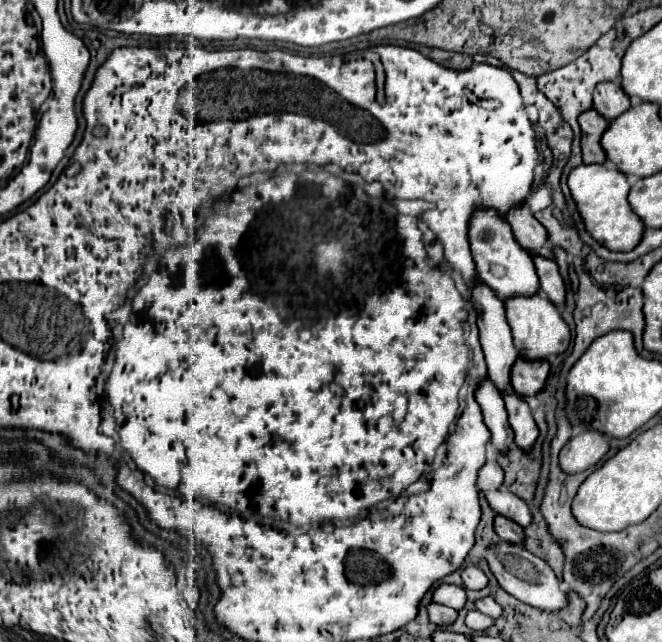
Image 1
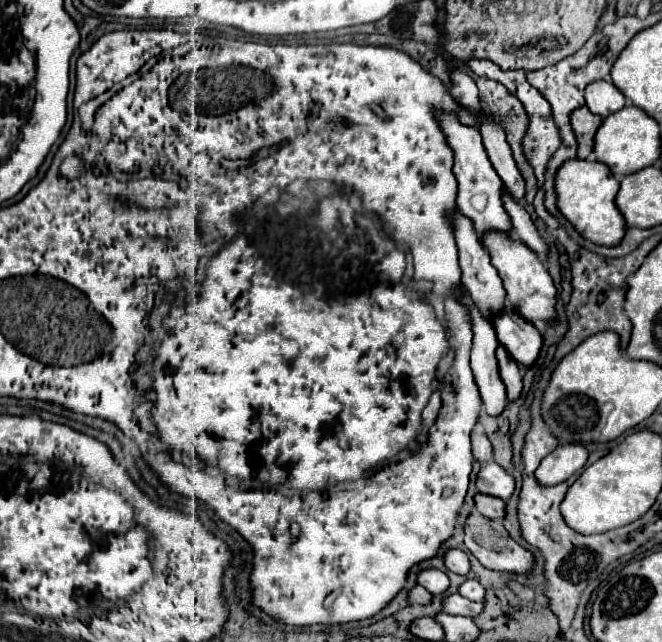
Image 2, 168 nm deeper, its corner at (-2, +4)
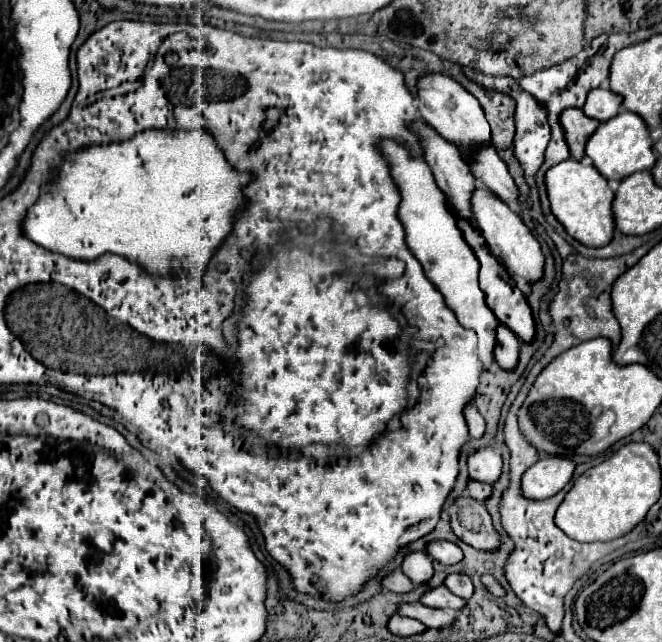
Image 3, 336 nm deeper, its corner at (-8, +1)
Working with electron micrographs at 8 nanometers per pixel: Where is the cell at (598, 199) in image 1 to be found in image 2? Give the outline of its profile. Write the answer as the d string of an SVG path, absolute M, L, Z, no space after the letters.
M568 160L556 174L558 208L570 220L570 224L588 240L600 246L618 246L626 234L626 220L622 220L618 206L614 204L620 182L610 174L610 168L592 160Z

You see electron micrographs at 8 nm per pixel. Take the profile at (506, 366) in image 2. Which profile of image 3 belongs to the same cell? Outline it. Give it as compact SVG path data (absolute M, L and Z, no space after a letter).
M502 323L496 329L494 359L502 369L514 369L518 363L518 337Z

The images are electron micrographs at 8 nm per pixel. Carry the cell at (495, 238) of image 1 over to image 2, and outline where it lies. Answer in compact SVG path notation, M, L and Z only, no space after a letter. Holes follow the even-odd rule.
M438 114L438 120L442 124L442 130L446 130L448 144L452 144L452 148L456 152L454 174L458 180L458 210L474 222L480 242L484 240L484 236L488 232L510 232L512 220L510 220L510 214L506 212L504 200L502 200L504 184L502 184L500 176L494 172L494 168L486 156L480 132L458 124L458 120L454 120L454 116L450 116L450 114ZM478 202L482 202L482 208L478 206Z

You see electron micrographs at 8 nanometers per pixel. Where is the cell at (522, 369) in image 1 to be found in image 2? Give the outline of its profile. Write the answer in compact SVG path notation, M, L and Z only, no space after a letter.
M506 310L502 312L502 318L498 316L498 320L494 320L494 330L500 344L510 352L514 362L530 368L538 360L542 336L534 326L526 324L526 320L518 320L514 312Z

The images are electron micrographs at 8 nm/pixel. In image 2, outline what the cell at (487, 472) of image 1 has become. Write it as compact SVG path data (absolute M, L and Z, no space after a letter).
M474 430L474 432L472 432L472 454L474 454L474 458L476 458L480 464L490 462L492 456L494 456L492 444L490 444L490 440L486 438L486 434L484 434L482 430Z

